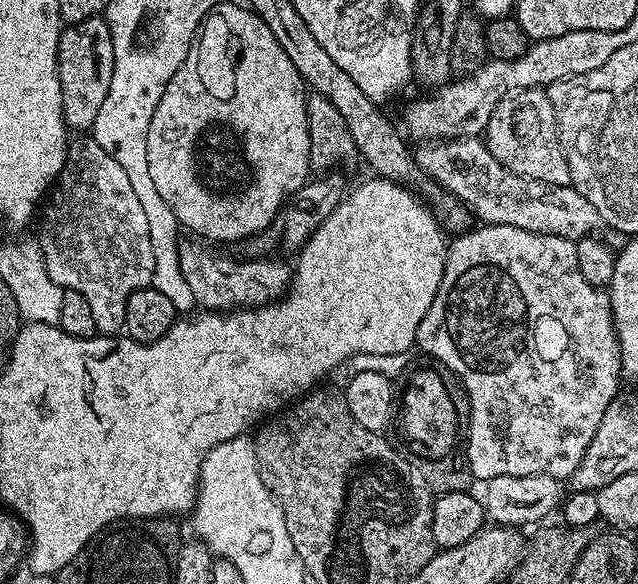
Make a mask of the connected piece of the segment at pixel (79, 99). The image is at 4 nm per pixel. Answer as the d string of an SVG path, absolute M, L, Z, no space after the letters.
M102 16L90 17L76 25L67 25L59 34L57 63L59 64L59 82L61 83L63 122L71 131L75 131L75 129L90 130L92 123L97 119L97 111L101 111L101 103L105 103L105 95L109 95L109 83L115 70L113 43L106 20Z

